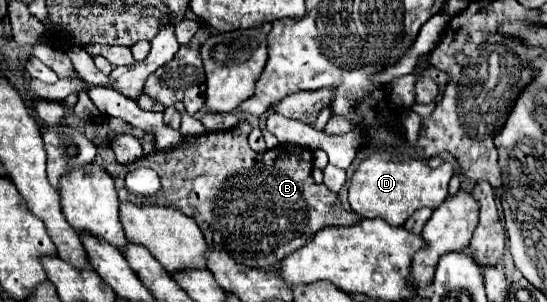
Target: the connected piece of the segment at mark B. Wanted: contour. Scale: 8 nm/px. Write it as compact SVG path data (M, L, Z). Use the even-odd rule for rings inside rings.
M240 119L240 125L232 131L214 131L200 137L184 139L184 145L168 153L150 153L130 167L150 167L158 173L168 193L166 205L180 209L184 215L192 217L204 233L208 247L226 251L234 261L248 267L274 267L294 249L300 249L312 241L314 233L324 227L354 225L360 221L356 213L344 211L336 193L328 191L326 185L316 185L312 179L312 151L300 145L278 145L264 153L254 153L248 147L250 125Z

